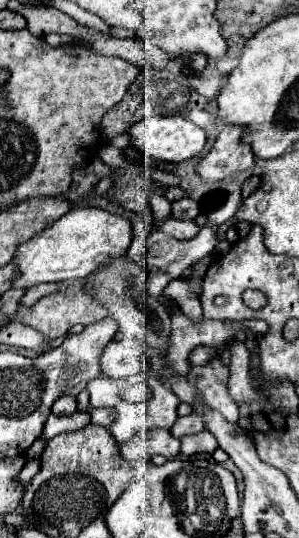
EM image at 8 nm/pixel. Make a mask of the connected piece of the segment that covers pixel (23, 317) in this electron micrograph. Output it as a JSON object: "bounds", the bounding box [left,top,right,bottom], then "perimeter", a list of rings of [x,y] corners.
{"bounds":[16,280,108,338],"perimeter":[[[76,280],[76,282],[60,282],[58,290],[54,294],[48,294],[44,298],[40,298],[32,308],[20,308],[18,306],[18,314],[16,314],[16,322],[22,322],[26,326],[32,326],[34,330],[42,332],[46,338],[58,338],[64,336],[72,326],[76,324],[92,324],[98,322],[102,318],[108,316],[106,308],[102,308],[102,304],[98,304],[96,298],[92,298],[86,290],[84,290],[86,282],[84,280]]]}

